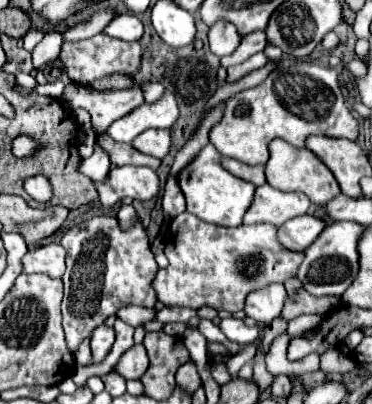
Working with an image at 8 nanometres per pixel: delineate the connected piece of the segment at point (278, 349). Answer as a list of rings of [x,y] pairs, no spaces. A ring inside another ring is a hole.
[[[284,333],[284,335],[280,335],[280,337],[274,339],[274,343],[272,343],[272,347],[270,347],[268,355],[266,355],[266,369],[272,375],[278,375],[278,373],[290,375],[290,373],[284,373],[284,353],[286,353],[286,349],[288,349],[288,345],[290,345],[292,339],[294,337],[288,335],[288,333]]]

